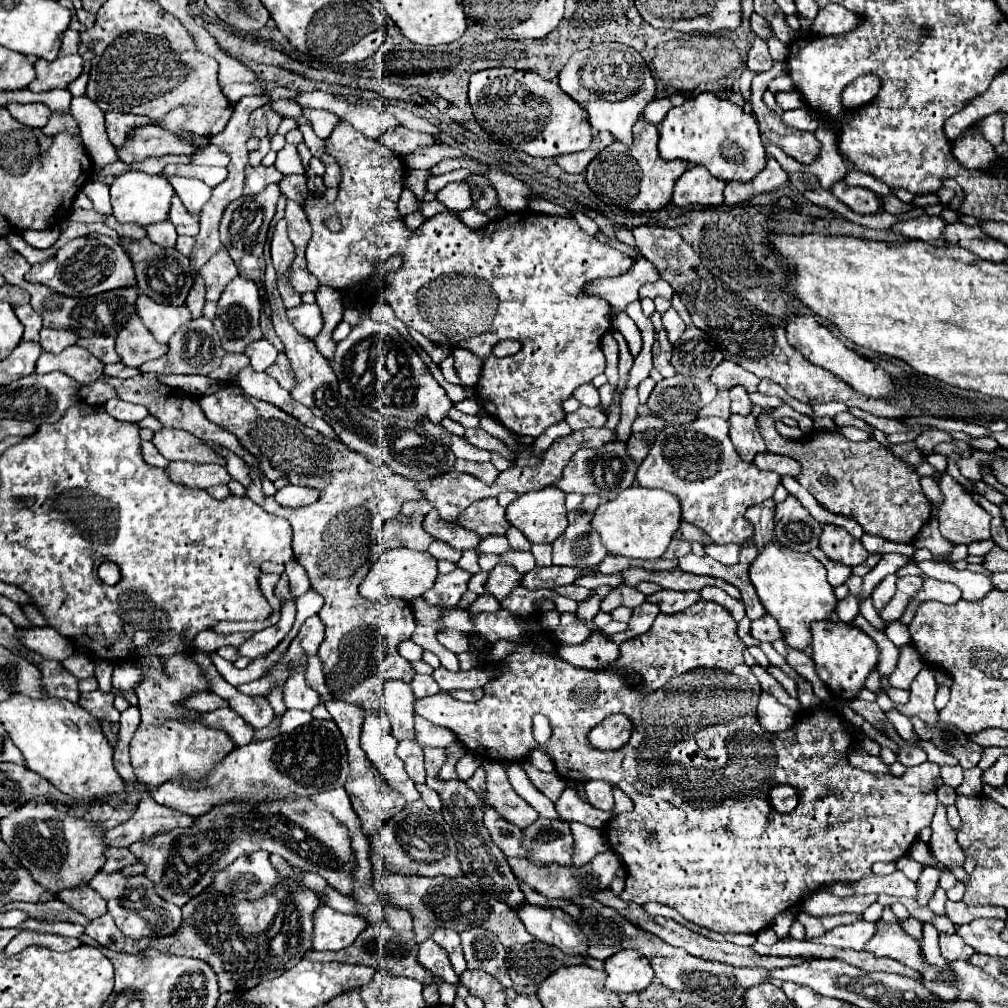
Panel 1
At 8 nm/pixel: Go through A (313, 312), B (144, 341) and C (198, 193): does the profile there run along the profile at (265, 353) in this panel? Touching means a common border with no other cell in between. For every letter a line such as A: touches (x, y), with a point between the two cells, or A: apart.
A: apart
B: apart
C: apart

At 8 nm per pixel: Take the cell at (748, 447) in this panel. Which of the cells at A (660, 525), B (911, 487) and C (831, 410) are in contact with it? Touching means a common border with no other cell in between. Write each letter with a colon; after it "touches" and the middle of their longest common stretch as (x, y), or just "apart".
A: apart
B: touches (761, 434)
C: apart

